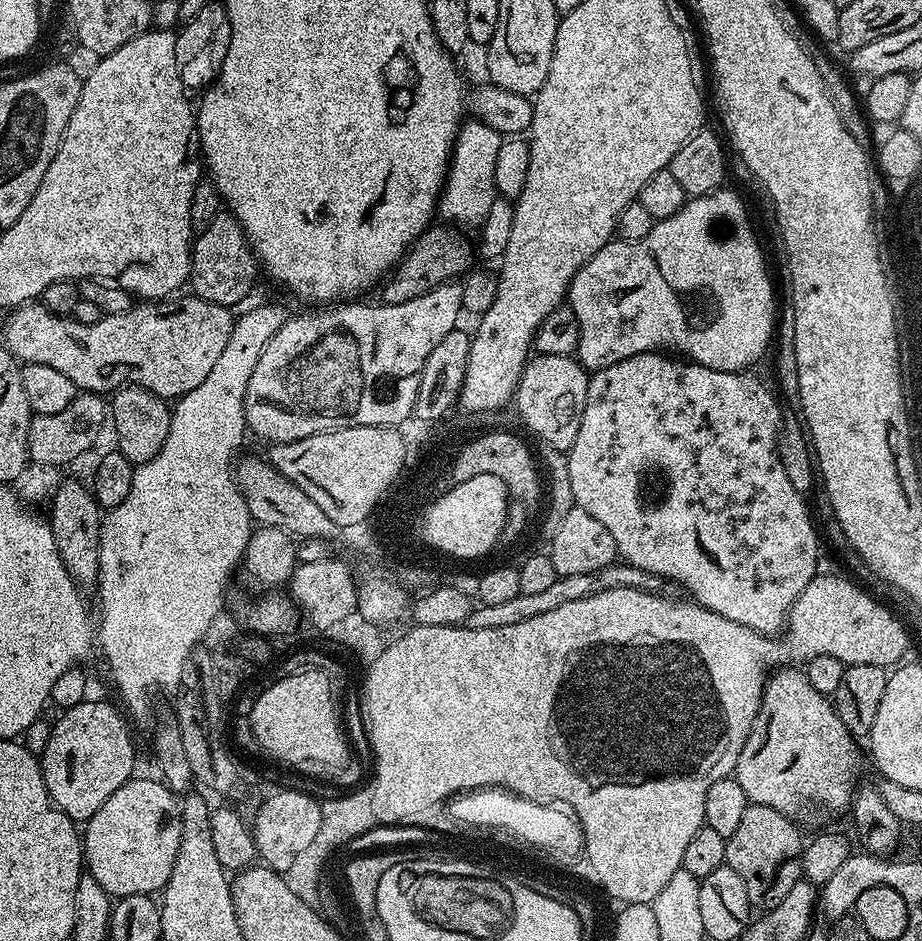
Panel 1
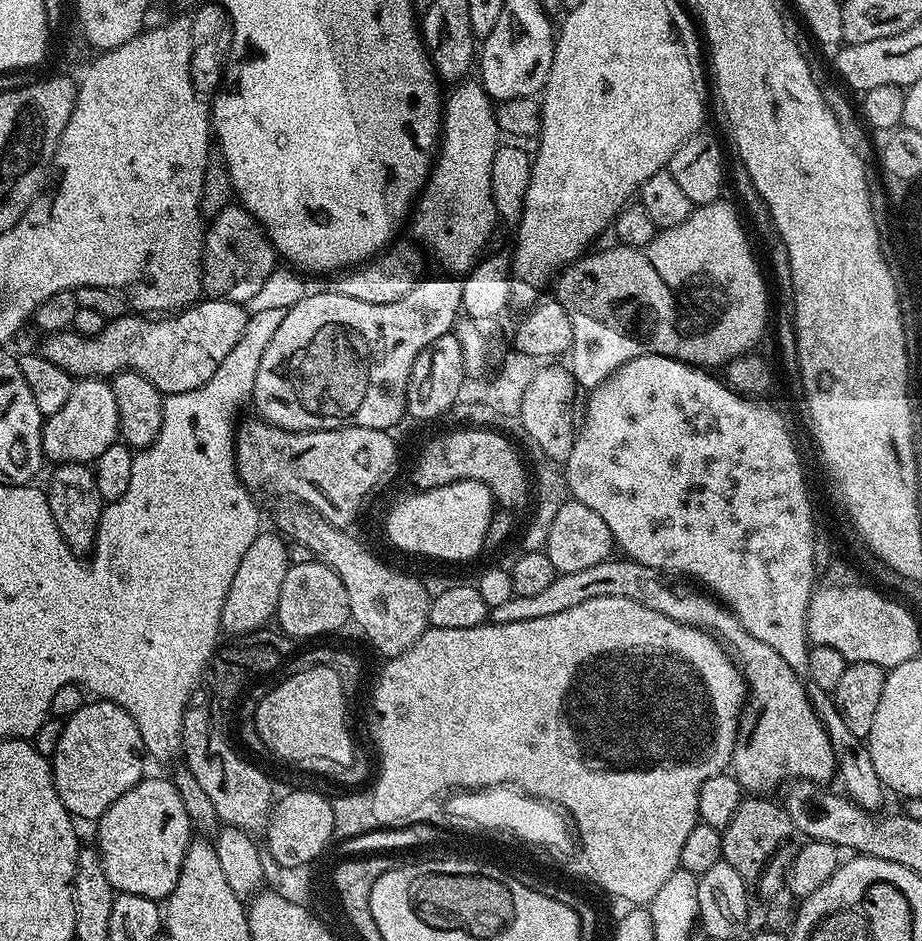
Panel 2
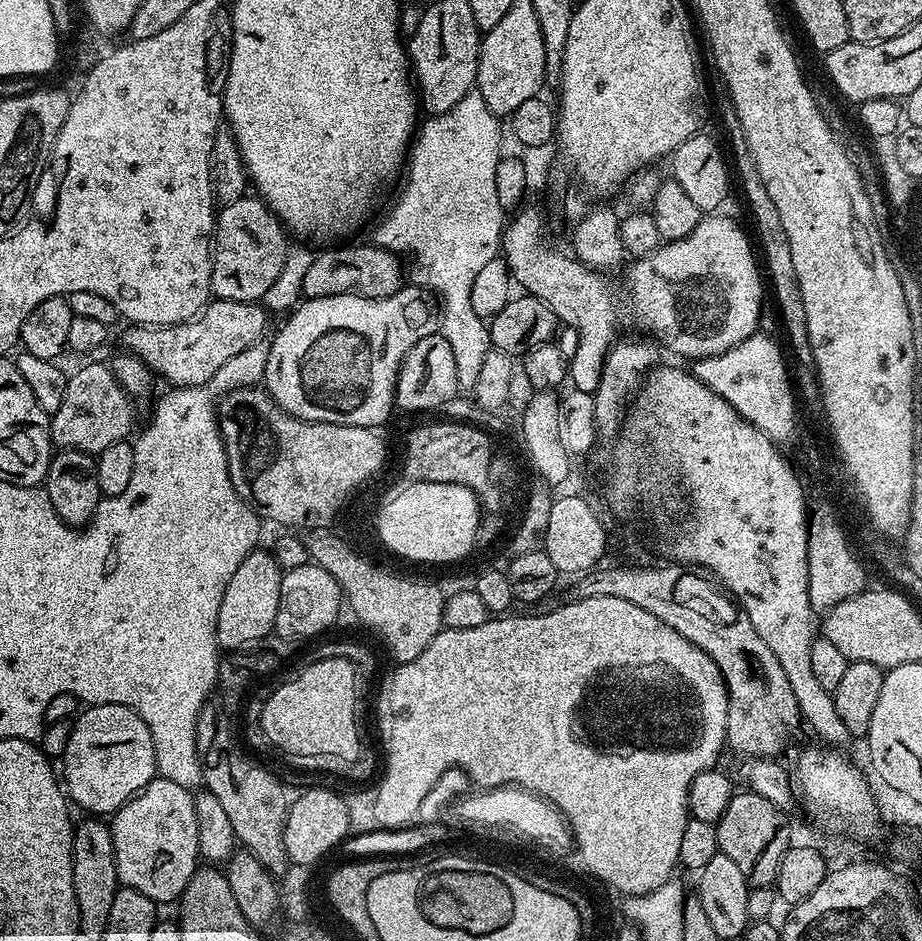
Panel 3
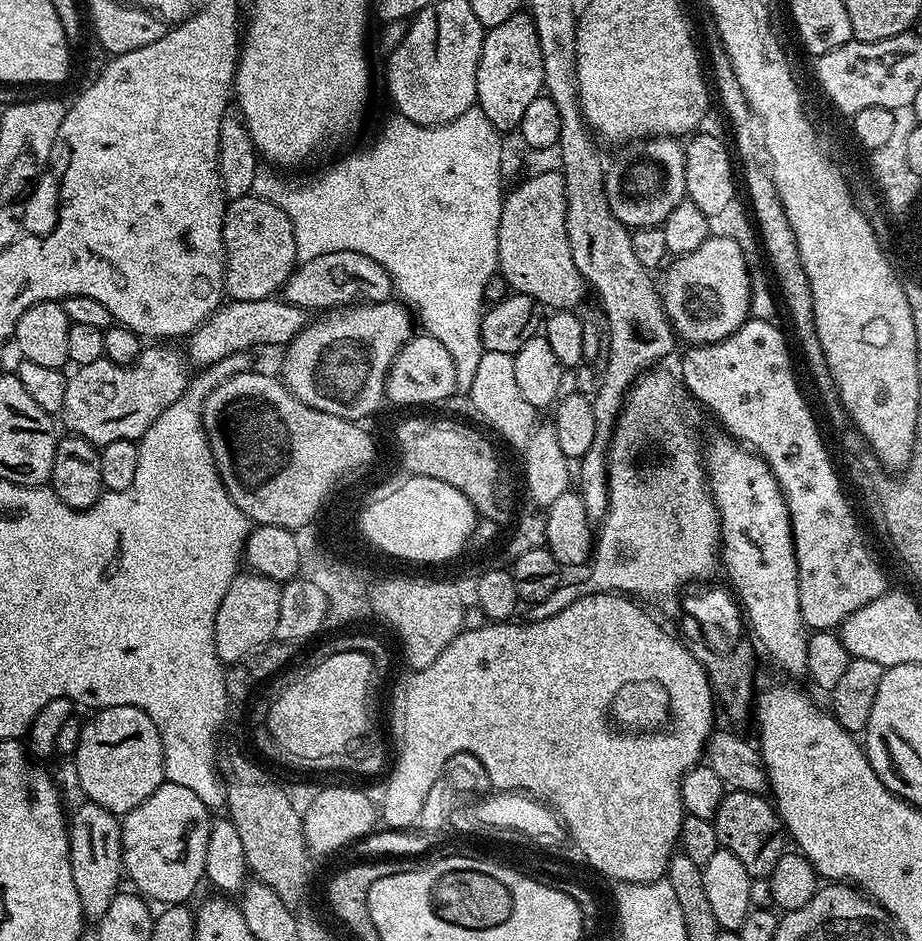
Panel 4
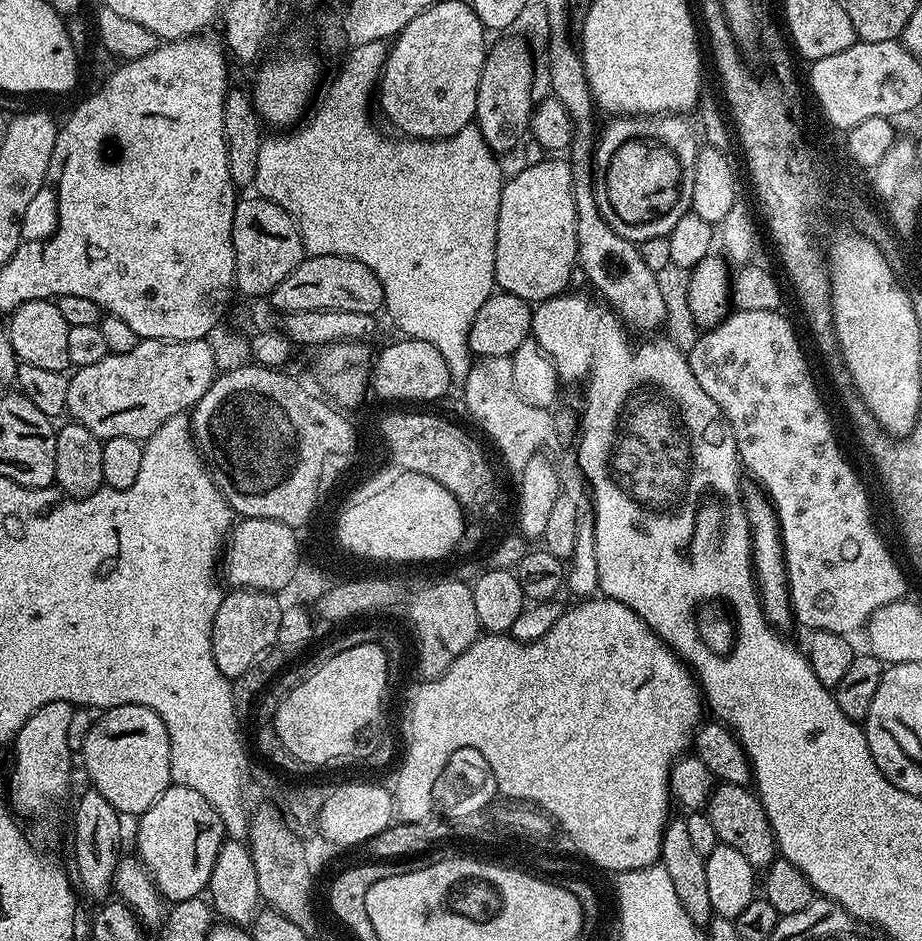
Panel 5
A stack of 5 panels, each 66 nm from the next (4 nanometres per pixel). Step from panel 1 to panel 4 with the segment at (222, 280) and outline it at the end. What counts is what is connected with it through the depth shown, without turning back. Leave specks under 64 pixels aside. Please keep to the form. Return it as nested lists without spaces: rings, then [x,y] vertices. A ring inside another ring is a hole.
[[[251,194],[231,201],[224,210],[224,290],[232,300],[275,297],[298,261],[292,220],[282,209]]]

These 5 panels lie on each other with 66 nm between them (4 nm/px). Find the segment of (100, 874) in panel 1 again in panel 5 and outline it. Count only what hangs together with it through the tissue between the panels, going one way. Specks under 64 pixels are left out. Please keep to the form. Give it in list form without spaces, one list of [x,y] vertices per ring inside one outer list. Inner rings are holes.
[[[173,784],[135,821],[136,849],[145,872],[151,876],[165,901],[189,900],[200,896],[210,882],[211,870],[226,833],[214,806],[194,790]]]

